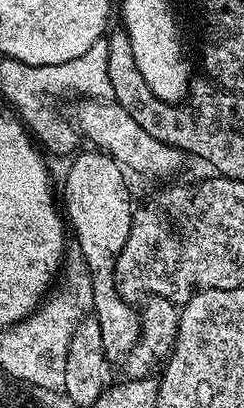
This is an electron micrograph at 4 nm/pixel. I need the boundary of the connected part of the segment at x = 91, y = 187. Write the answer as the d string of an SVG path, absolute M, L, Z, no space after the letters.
M82 150L70 160L61 201L62 204L63 201L65 203L63 211L68 226L76 234L73 235L74 240L79 244L91 273L94 303L92 312L101 328L105 355L108 362L115 363L132 354L142 334L140 312L136 308L134 310L131 307L133 305L121 296L115 277L116 262L128 240L135 207L131 203L124 168L107 152L90 150Z

